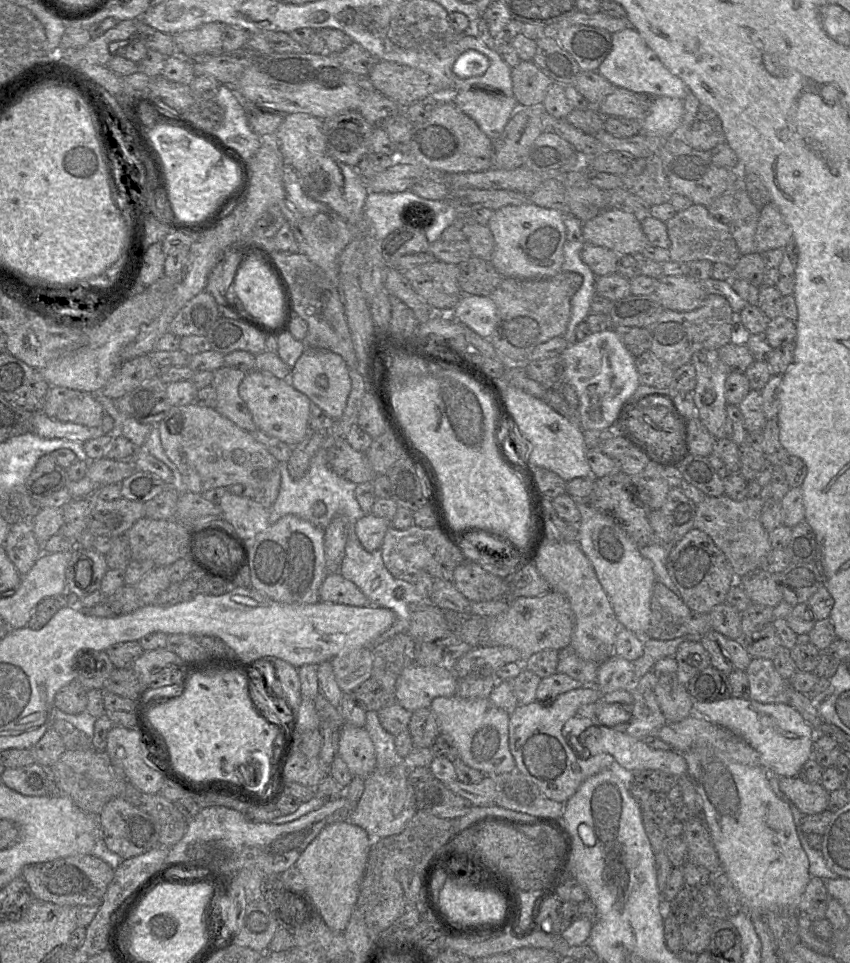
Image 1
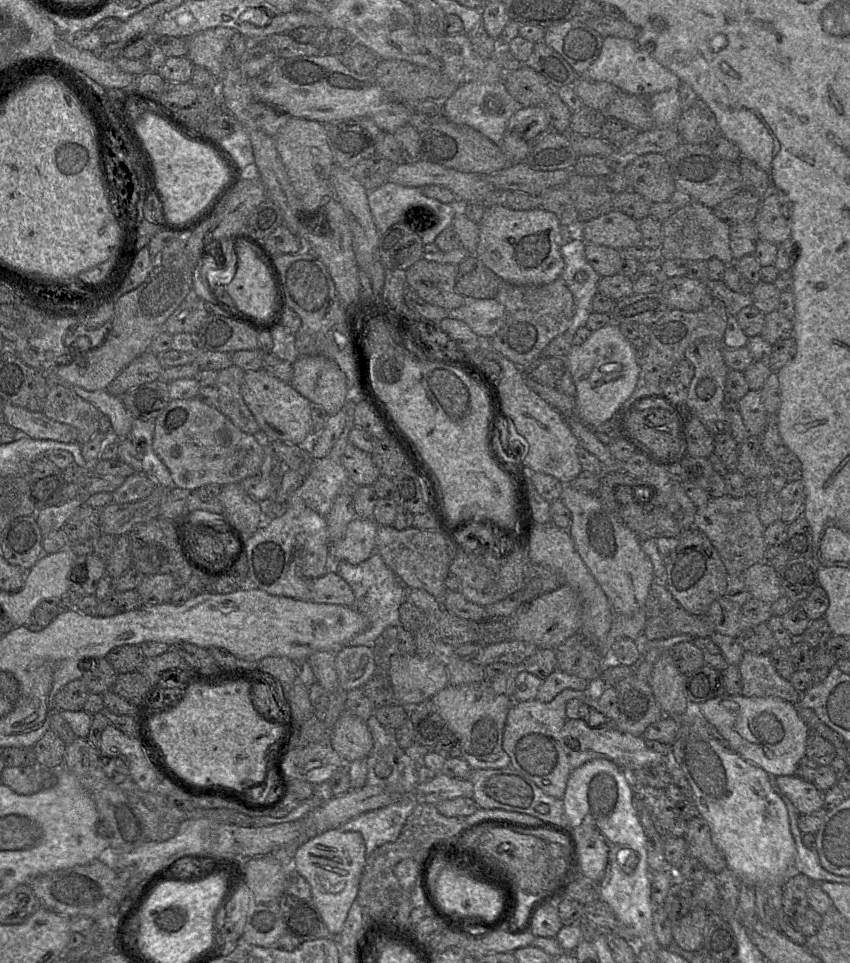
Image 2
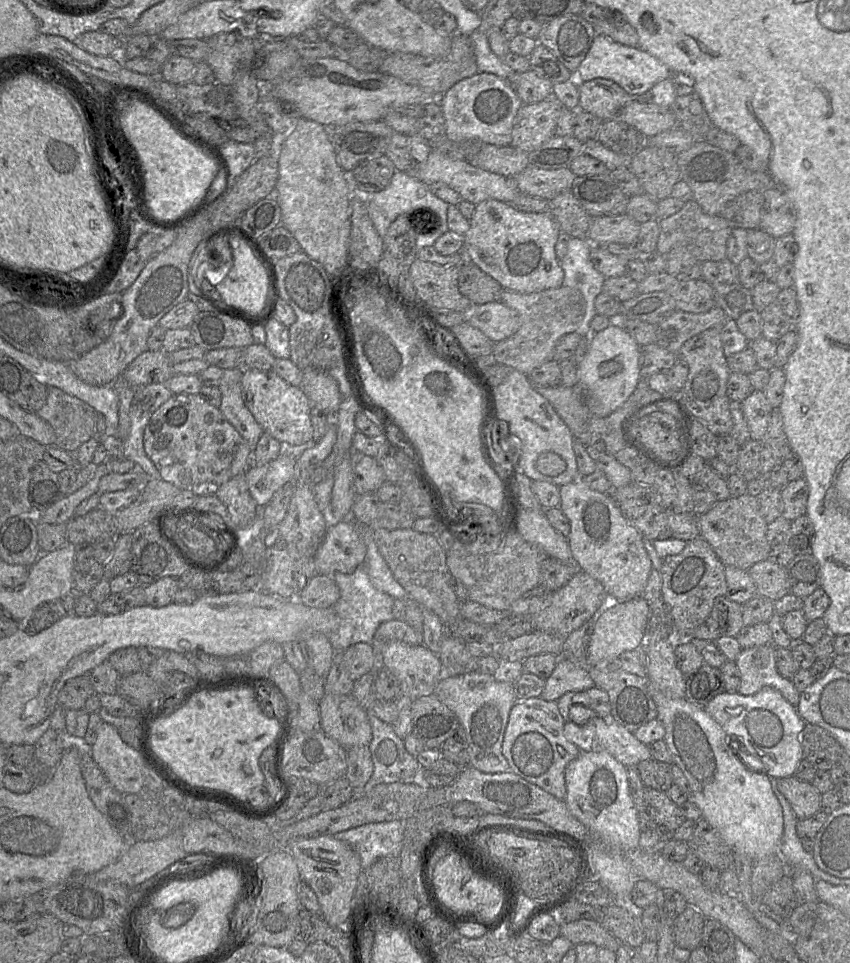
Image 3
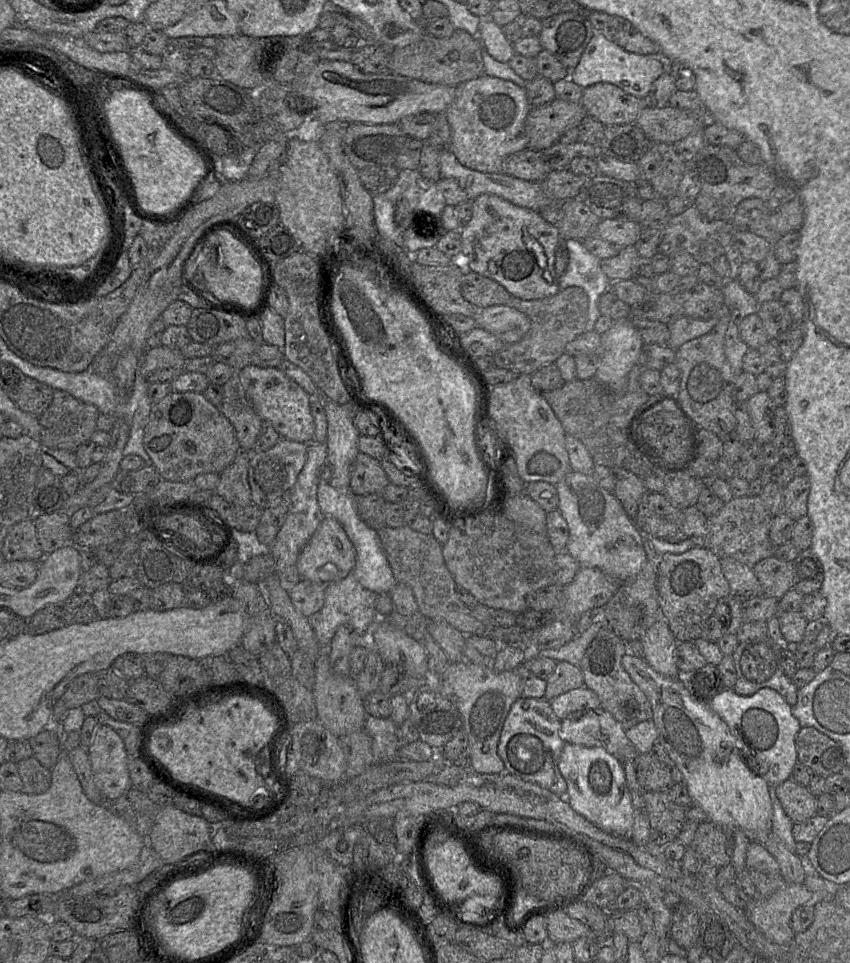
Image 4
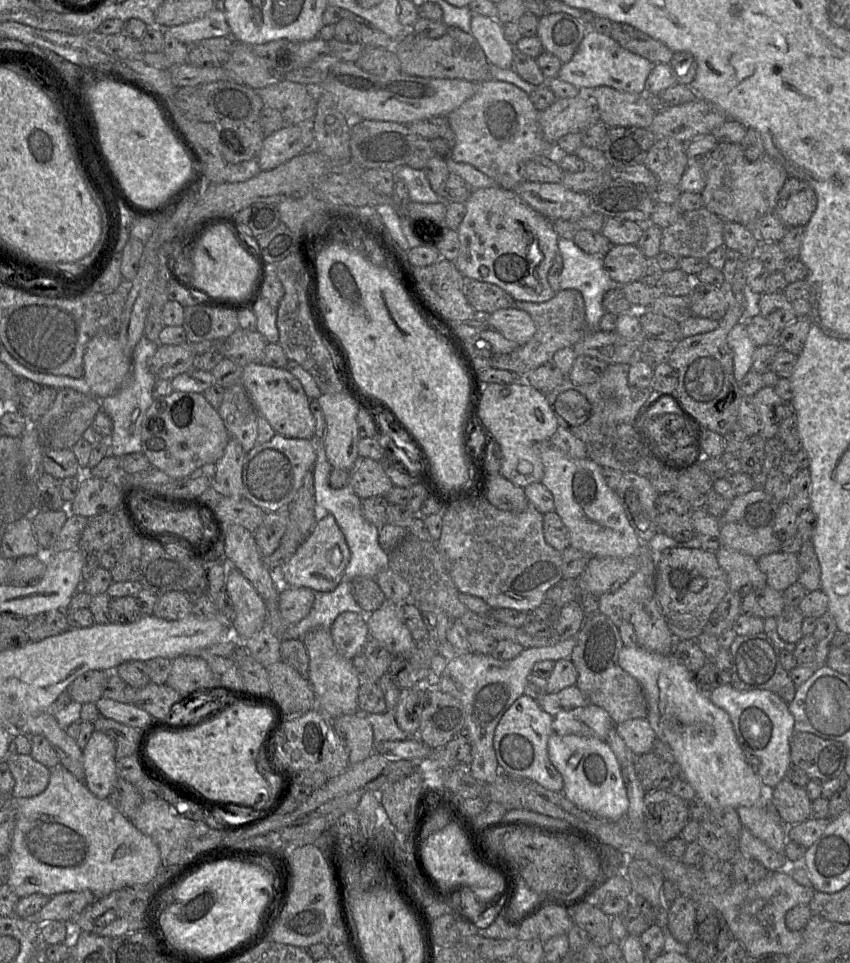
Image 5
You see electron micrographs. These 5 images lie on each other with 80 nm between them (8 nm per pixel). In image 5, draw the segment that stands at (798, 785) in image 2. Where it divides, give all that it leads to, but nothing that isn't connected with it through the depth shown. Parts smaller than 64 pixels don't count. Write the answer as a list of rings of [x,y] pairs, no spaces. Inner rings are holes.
[[[783,779],[773,787],[771,804],[787,826],[800,824],[810,818],[811,799],[805,788],[788,780]]]

